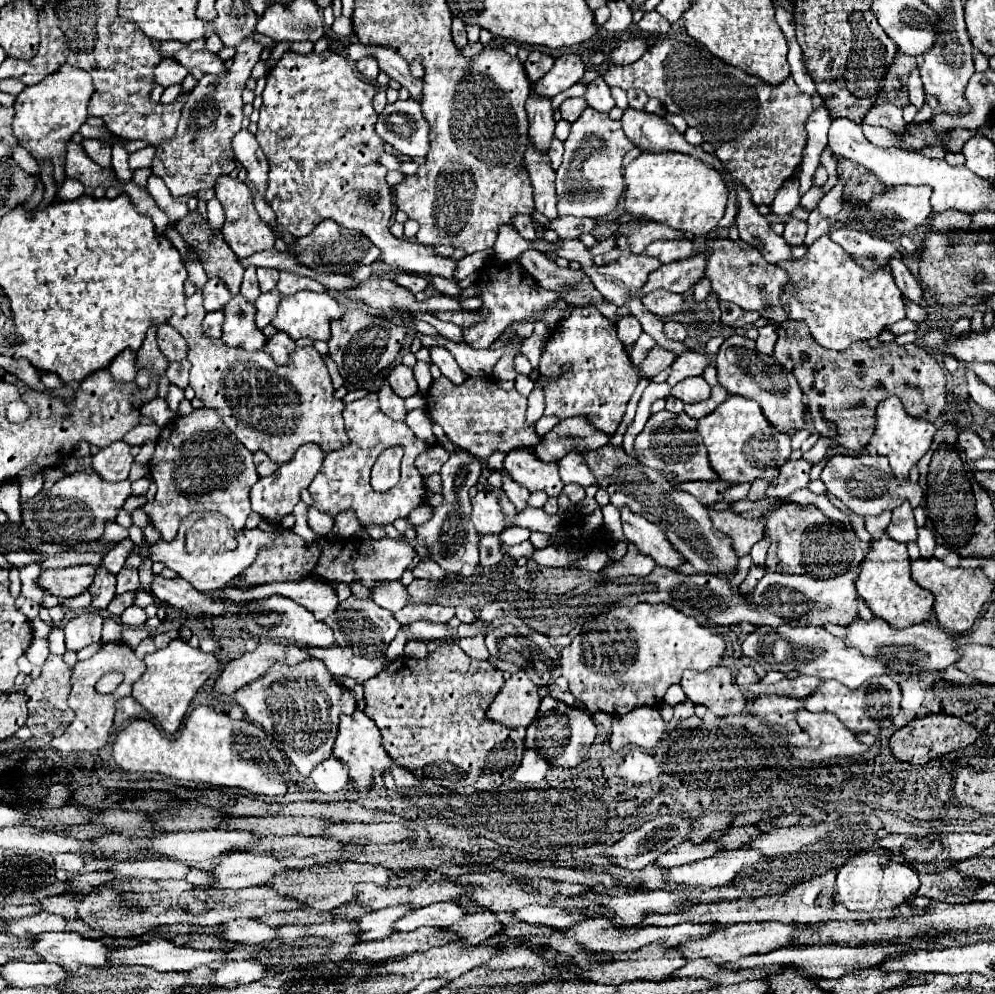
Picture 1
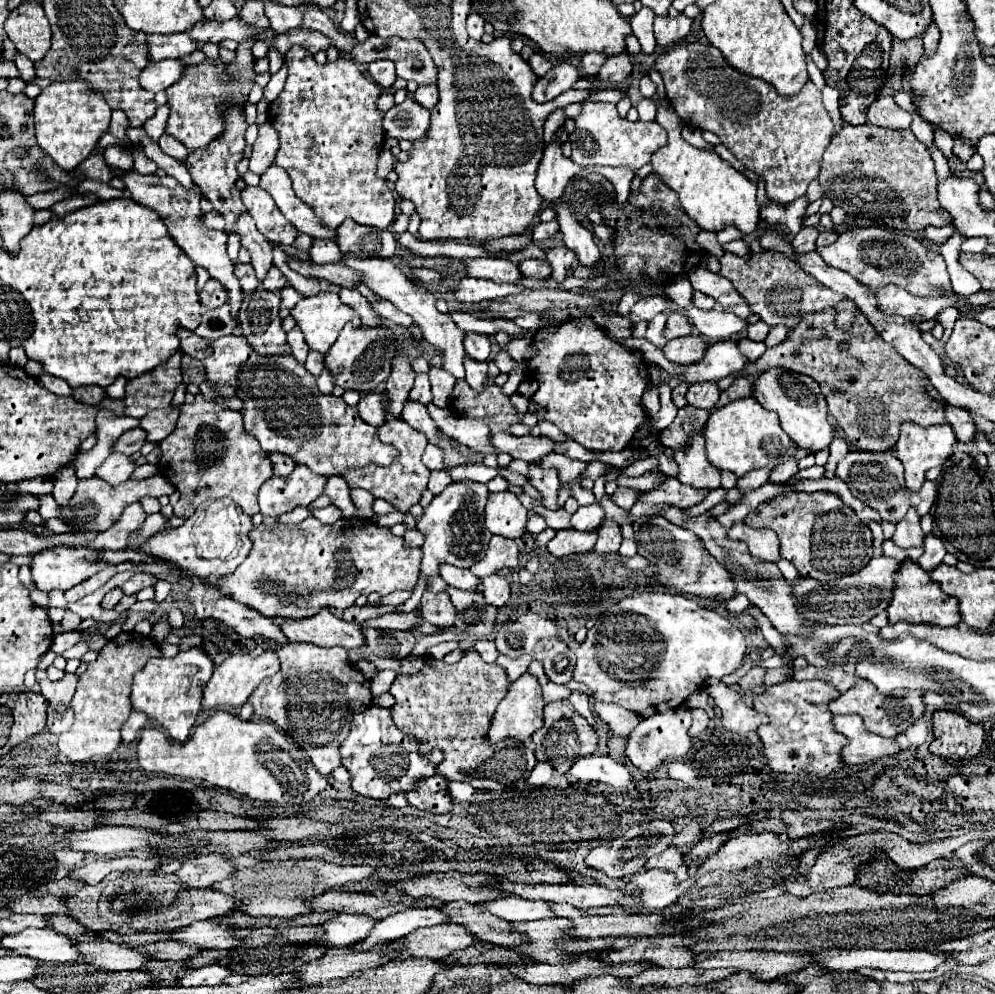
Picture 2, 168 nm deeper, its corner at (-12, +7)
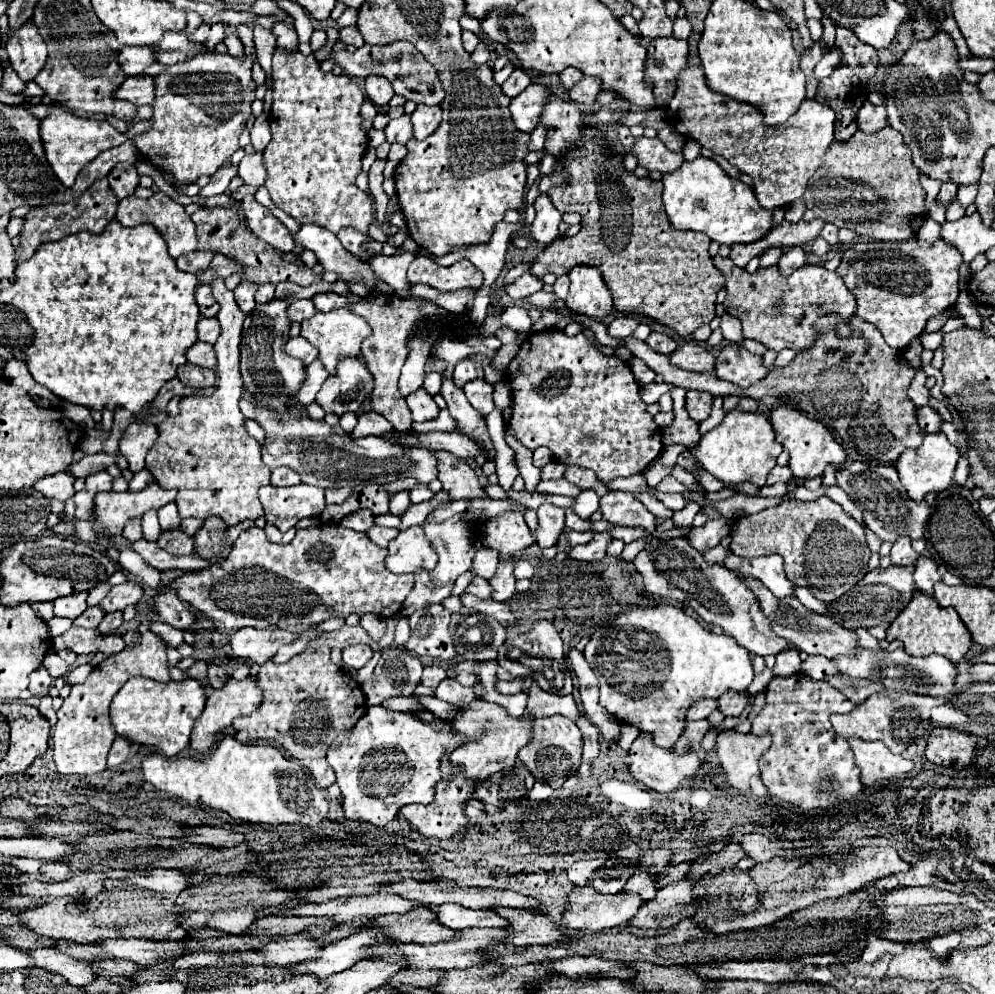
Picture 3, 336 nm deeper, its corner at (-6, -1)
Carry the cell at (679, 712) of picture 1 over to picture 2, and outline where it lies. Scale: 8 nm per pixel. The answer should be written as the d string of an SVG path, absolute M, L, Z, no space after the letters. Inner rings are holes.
M697 708L697 710L691 710L691 714L693 714L693 726L691 726L691 730L693 730L693 732L705 732L707 722L709 722L707 712Z

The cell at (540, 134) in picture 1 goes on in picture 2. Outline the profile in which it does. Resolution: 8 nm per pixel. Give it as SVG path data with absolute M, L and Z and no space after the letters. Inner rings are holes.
M551 142L551 146L545 148L543 160L539 164L537 170L537 180L535 180L535 188L539 192L539 196L553 204L563 196L563 190L567 186L567 182L581 170L581 166L575 166L573 160L567 160L561 152L561 144Z

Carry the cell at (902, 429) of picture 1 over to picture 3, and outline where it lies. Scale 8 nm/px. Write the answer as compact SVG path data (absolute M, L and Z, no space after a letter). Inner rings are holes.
M927 434L919 448L905 450L905 454L901 454L895 468L899 472L901 484L907 490L907 496L915 502L921 502L927 492L941 492L951 486L957 460L959 460L959 450L947 440L945 434Z

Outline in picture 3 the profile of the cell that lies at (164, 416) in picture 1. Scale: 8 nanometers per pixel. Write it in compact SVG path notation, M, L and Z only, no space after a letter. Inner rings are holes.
M133 422L125 430L125 436L119 442L119 452L127 458L131 472L139 472L145 466L145 456L151 450L155 438L157 438L157 426L153 424Z

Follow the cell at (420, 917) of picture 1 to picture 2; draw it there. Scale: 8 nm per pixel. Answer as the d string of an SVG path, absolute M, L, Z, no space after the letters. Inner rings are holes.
M407 908L403 912L387 916L385 920L379 920L373 926L373 930L369 932L369 936L365 936L361 942L353 944L351 948L355 952L367 952L367 950L375 948L377 944L405 938L407 934L411 934L417 928L435 926L435 924L443 924L443 922L447 922L447 918L443 918L443 912L439 908Z

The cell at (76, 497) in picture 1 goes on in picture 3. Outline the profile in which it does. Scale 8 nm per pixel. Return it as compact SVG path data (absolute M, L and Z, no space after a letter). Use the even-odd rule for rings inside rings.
M151 482L141 492L101 492L95 494L93 526L95 532L109 530L109 534L121 534L129 518L143 516L147 510L157 510L175 500L177 490L163 490L159 484Z

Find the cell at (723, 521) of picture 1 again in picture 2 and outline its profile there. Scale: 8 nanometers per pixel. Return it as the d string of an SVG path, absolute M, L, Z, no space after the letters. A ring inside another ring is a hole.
M743 522L731 526L731 530L727 532L729 540L741 540L747 542L749 552L753 554L753 558L761 560L761 562L777 562L779 556L779 538L773 530L755 530L745 526Z

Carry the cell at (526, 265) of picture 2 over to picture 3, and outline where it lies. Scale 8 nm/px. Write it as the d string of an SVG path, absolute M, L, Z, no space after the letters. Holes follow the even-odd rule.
M599 130L585 132L583 150L571 150L565 158L559 158L557 166L565 166L569 172L569 188L551 188L549 196L559 212L579 212L581 214L581 230L577 236L561 236L551 242L533 262L531 274L535 278L543 278L547 272L555 276L567 274L577 264L597 266L603 274L607 288L611 290L615 310L631 316L645 314L649 318L659 320L675 328L681 336L689 336L695 328L715 318L715 296L717 290L725 284L723 274L715 268L713 258L709 256L709 236L701 232L681 232L675 230L665 214L661 190L663 184L651 178L637 178L633 172L623 168L621 154L611 146L611 142Z

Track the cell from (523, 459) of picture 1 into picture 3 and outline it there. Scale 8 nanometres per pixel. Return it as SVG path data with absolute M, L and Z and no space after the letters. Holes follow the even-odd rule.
M543 502L537 508L537 516L539 516L539 526L535 530L537 544L541 548L549 548L549 546L557 544L559 534L565 526L565 510L553 506L551 502Z

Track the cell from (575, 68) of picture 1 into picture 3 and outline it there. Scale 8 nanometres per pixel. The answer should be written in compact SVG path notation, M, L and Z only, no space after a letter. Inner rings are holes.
M543 84L527 86L519 96L511 102L511 116L517 124L517 130L531 132L541 118L541 110L545 110L545 102L553 96L553 90Z

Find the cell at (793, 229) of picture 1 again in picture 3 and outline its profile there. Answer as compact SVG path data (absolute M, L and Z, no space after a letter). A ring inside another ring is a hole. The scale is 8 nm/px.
M801 246L789 248L789 250L779 258L779 262L777 262L777 266L779 266L779 270L781 270L783 274L791 274L793 270L797 270L797 268L803 266L803 264L807 264L807 254L805 254L805 250L803 250Z

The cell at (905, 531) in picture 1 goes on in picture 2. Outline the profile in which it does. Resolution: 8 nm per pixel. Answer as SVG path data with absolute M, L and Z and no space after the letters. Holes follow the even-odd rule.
M911 508L903 520L897 524L897 530L895 530L895 536L893 536L893 542L901 548L911 548L911 546L923 546L923 532L921 532L921 526L919 526L919 516L915 512L915 508Z

